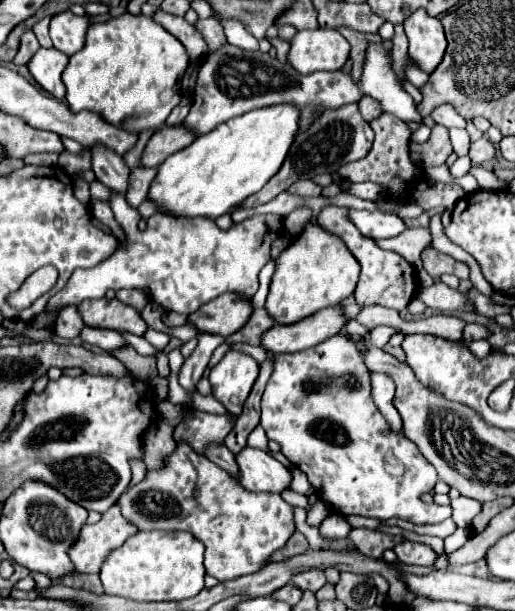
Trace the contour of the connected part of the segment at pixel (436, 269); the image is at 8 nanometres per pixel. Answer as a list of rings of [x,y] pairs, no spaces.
[[[425,248],[421,252],[421,260],[423,260],[423,268],[427,270],[429,276],[433,276],[435,280],[441,274],[455,274],[457,278],[467,280],[469,278],[469,266],[465,262],[457,262],[455,258],[437,252],[435,248]]]

